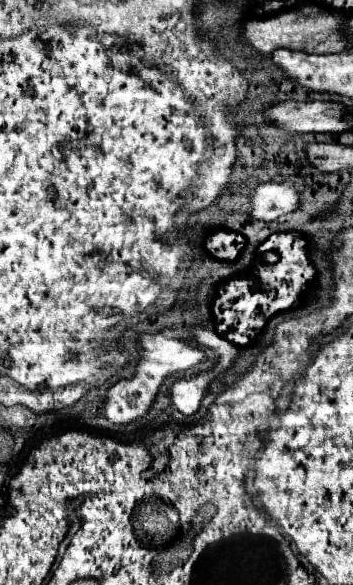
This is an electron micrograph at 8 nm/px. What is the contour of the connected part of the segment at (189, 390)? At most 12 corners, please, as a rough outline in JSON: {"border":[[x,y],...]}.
{"border":[[215,370],[171,386],[175,408],[185,416],[199,410]]}

